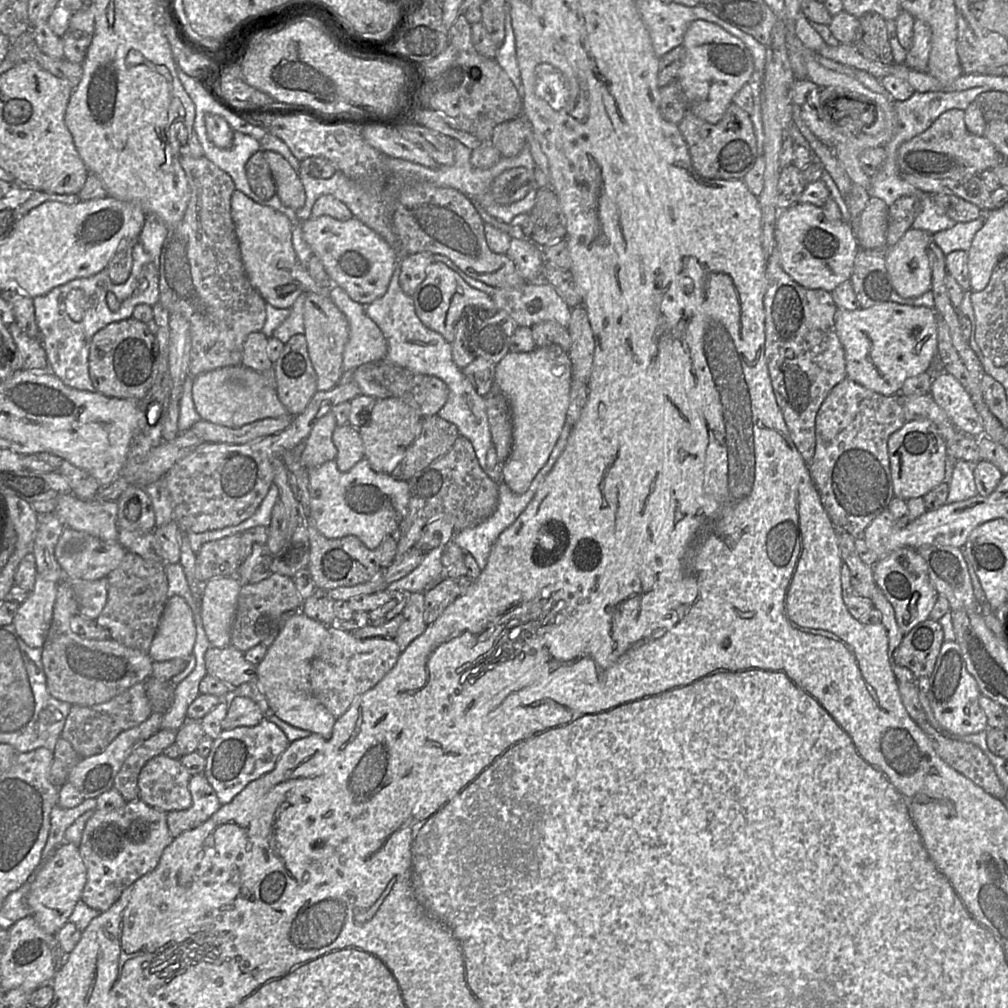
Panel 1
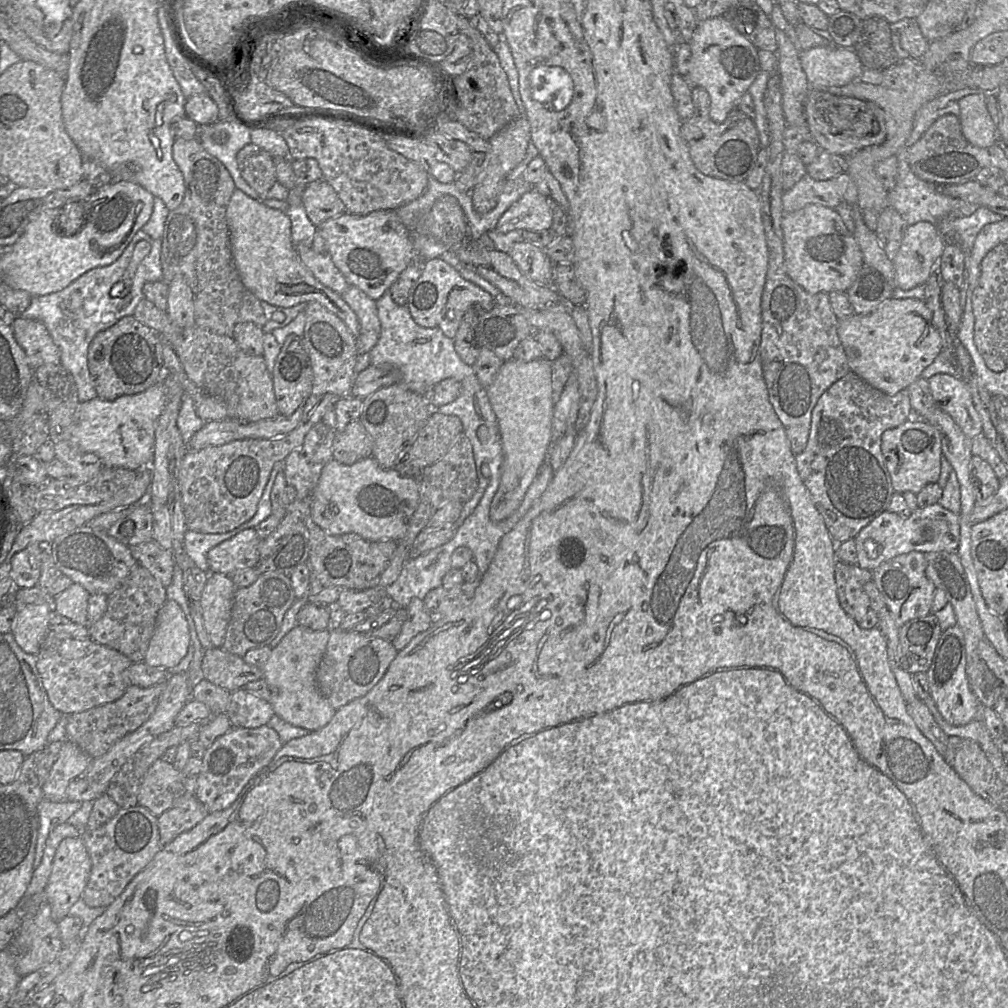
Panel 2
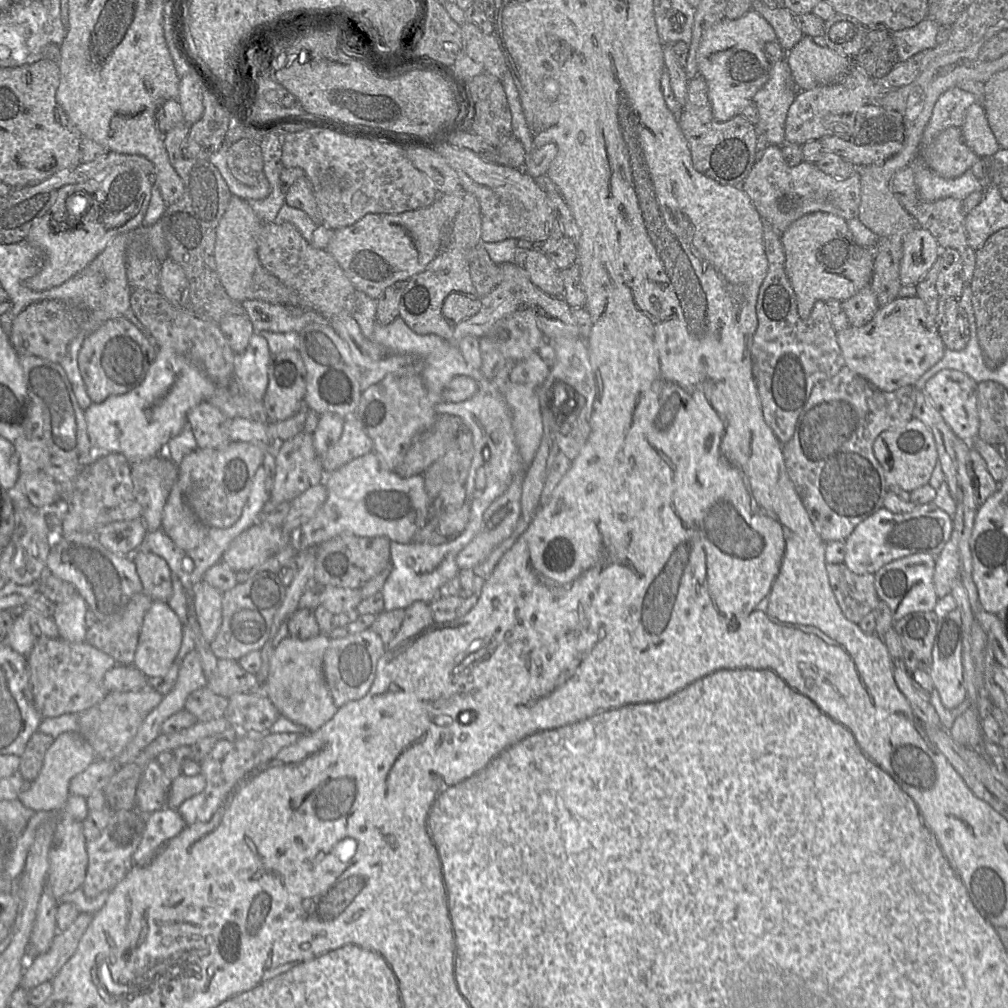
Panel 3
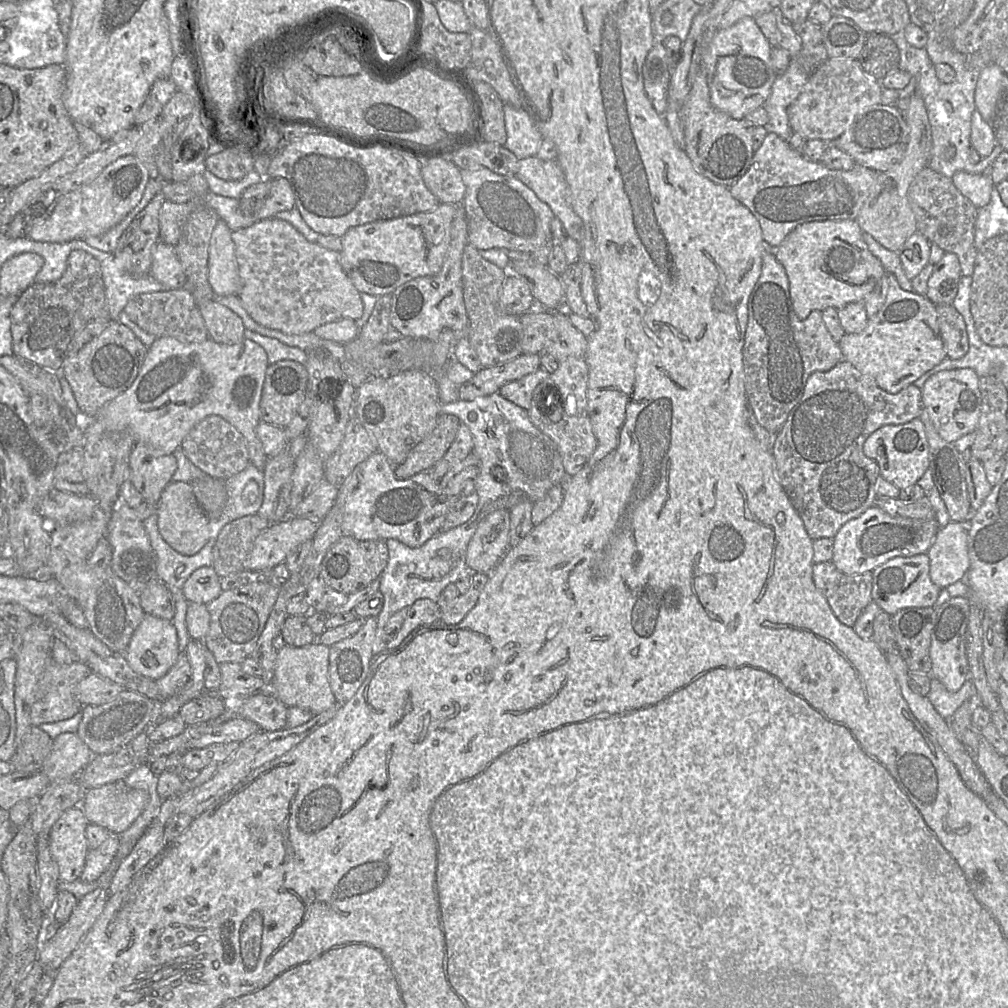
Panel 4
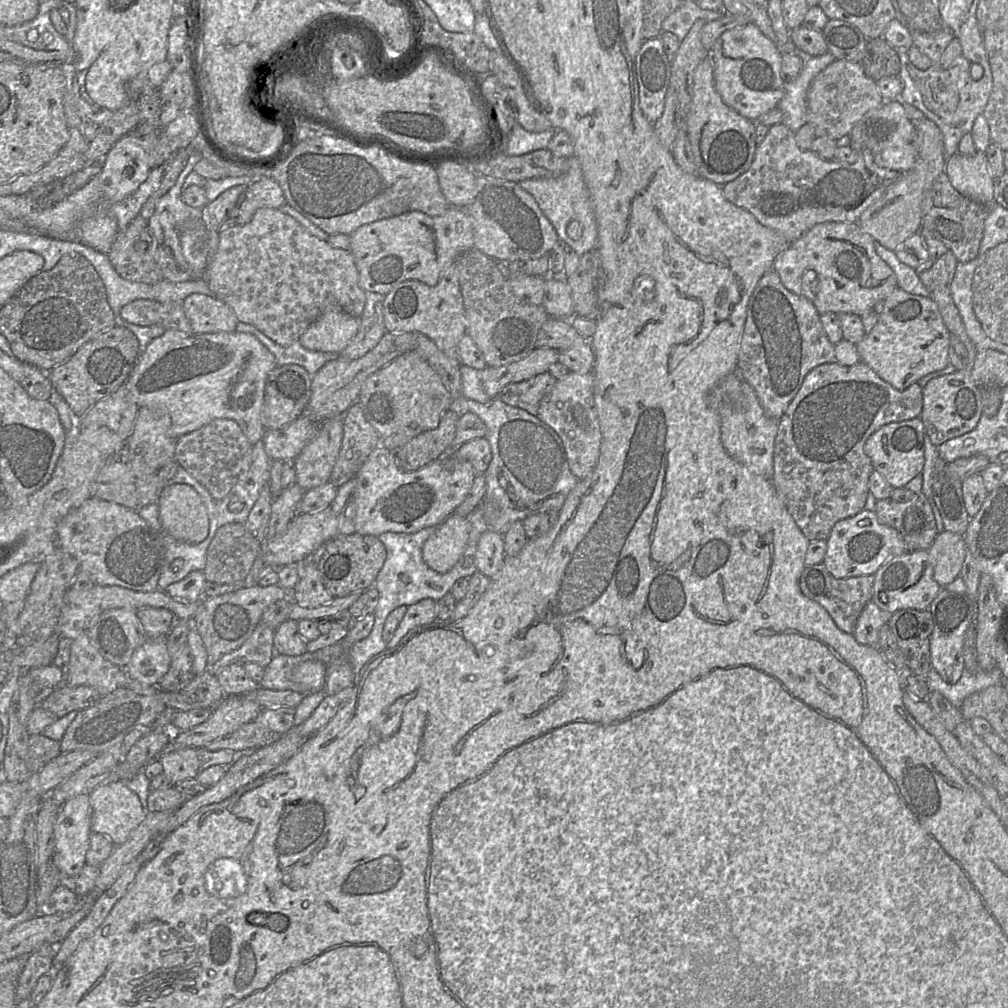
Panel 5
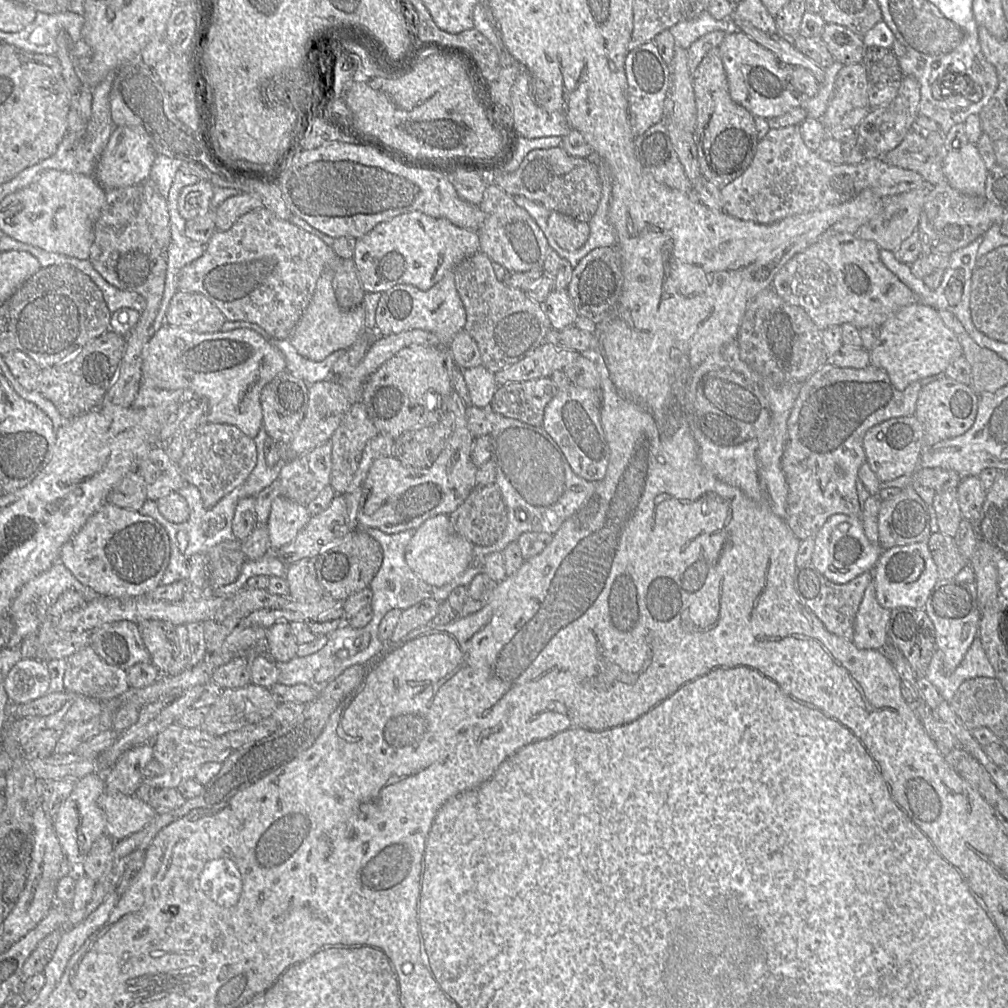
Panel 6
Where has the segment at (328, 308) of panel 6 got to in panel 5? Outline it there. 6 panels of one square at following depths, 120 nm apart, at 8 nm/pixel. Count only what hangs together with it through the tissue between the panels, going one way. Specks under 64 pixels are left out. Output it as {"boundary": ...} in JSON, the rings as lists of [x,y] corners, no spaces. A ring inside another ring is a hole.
{"boundary":[[[342,309],[324,311],[299,338],[310,351],[341,353],[358,332],[360,318]]]}

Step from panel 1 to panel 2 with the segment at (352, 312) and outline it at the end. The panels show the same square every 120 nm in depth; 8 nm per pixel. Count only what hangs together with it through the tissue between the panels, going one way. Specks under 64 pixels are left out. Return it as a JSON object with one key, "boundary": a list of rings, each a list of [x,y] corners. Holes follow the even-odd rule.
{"boundary":[[[352,285],[341,296],[355,312],[360,324],[360,332],[356,338],[357,354],[369,353],[377,344],[381,331],[376,300]]]}

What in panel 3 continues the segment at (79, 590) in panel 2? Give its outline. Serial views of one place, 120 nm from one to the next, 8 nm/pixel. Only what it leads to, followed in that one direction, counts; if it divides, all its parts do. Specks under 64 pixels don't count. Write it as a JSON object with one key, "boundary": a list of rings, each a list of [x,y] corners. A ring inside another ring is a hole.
{"boundary":[[[75,592],[67,601],[55,603],[53,619],[58,627],[59,637],[73,643],[86,641],[87,604],[83,597]]]}

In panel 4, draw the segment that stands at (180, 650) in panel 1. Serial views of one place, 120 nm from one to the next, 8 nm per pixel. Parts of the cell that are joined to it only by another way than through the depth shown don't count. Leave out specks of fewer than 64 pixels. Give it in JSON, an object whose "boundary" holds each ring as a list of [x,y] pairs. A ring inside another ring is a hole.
{"boundary":[[[144,614],[123,654],[136,673],[156,681],[177,661],[177,630],[172,621]]]}

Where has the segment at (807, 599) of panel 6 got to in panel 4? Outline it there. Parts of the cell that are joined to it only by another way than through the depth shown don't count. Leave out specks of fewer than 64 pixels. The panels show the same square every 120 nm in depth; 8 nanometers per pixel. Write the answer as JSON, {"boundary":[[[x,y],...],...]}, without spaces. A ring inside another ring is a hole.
{"boundary":[[[828,561],[814,563],[813,580],[833,614],[846,626],[853,628],[864,608],[872,601],[872,572],[847,575]]]}

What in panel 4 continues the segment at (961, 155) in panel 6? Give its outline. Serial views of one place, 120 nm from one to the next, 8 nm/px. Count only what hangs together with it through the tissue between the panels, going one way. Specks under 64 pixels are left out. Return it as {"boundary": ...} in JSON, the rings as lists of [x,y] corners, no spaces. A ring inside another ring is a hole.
{"boundary":[[[957,171],[951,179],[955,187],[976,208],[984,207],[989,203],[995,185],[988,174],[971,174],[965,171]]]}

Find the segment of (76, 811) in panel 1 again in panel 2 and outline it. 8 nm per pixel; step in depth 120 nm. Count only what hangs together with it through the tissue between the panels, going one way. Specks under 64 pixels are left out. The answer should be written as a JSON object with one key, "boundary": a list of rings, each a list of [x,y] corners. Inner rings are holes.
{"boundary":[[[42,799],[38,805],[39,827],[35,849],[34,868],[40,864],[45,843],[49,833],[56,826],[66,823],[79,809],[81,802],[64,800],[63,802],[50,802]]]}

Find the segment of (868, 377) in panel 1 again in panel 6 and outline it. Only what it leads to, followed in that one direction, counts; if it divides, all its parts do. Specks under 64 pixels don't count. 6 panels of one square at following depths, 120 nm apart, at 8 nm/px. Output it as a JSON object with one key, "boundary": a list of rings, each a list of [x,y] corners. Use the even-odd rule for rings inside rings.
{"boundary":[[[922,303],[898,309],[878,329],[879,337],[869,351],[870,364],[883,369],[899,391],[913,382],[945,372],[962,355],[958,338],[945,325],[938,311]]]}

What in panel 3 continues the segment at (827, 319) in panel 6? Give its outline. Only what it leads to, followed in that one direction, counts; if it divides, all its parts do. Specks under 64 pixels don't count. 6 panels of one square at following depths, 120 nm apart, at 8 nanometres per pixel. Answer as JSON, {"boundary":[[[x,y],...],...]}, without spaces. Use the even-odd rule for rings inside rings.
{"boundary":[[[815,212],[794,221],[781,234],[781,243],[785,253],[785,270],[796,295],[797,312],[801,319],[807,319],[816,301],[838,300],[843,302],[862,288],[870,285],[874,269],[874,249],[858,245],[847,221],[825,212]]]}

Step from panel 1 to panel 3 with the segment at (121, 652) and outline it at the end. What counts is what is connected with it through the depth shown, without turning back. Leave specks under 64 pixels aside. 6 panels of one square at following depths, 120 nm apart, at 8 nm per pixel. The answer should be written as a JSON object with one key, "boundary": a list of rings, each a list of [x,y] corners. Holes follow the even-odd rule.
{"boundary":[[[60,637],[37,638],[27,661],[35,706],[43,719],[79,714],[101,702],[108,694],[104,685],[105,673],[117,665],[111,656],[86,641],[73,643]]]}

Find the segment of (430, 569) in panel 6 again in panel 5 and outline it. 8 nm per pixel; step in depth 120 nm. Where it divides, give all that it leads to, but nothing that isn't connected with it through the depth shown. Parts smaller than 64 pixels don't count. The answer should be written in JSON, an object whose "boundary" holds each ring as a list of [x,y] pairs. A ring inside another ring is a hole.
{"boundary":[[[451,514],[424,542],[424,562],[438,573],[448,572],[461,558],[467,546],[470,524],[467,517]]]}

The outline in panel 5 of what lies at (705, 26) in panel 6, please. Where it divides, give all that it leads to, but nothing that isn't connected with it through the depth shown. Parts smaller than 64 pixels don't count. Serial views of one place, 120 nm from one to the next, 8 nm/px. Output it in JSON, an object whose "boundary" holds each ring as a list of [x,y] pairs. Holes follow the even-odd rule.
{"boundary":[[[695,1],[685,2],[664,19],[661,29],[662,32],[673,33],[681,43],[698,19],[708,23],[717,20],[723,13],[702,9]]]}

